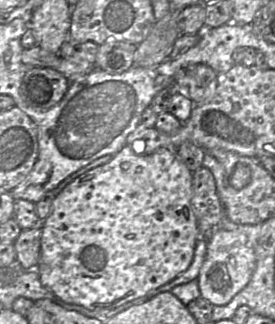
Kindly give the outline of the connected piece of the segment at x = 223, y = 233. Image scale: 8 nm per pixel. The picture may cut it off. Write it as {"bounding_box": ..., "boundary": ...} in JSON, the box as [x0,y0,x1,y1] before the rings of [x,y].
{"bounding_box":[197,228,255,306],"boundary":[[[215,228],[197,278],[201,296],[213,306],[228,304],[249,283],[255,267],[255,252],[244,233]]]}

